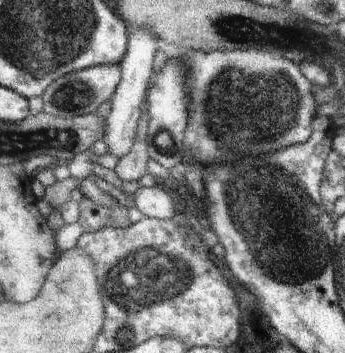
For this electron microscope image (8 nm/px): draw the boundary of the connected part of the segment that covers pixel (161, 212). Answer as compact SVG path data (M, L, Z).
M159 184L140 187L136 190L134 205L145 216L152 219L168 220L177 216L174 201Z

